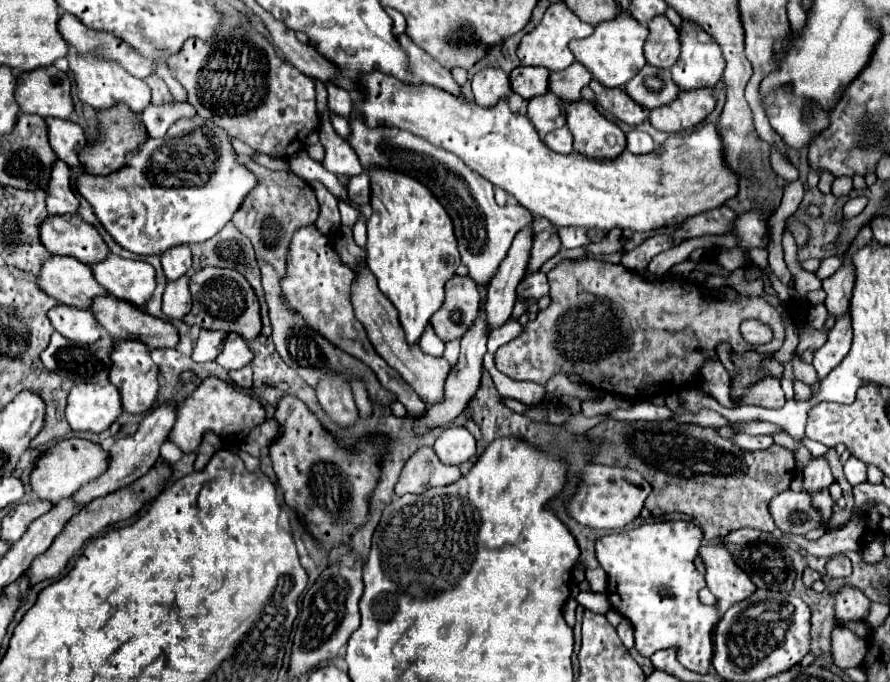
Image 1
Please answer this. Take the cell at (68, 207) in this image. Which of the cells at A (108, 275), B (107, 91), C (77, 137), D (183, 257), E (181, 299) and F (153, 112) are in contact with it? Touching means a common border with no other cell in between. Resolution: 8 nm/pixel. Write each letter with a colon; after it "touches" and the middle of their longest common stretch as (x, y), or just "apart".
A: apart
B: apart
C: touches (65, 163)
D: apart
E: apart
F: apart

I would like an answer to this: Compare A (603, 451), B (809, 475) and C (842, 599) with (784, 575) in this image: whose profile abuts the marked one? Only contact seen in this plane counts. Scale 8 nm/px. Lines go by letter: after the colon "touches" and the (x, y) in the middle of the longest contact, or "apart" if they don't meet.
A: touches (748, 527)
B: apart
C: apart

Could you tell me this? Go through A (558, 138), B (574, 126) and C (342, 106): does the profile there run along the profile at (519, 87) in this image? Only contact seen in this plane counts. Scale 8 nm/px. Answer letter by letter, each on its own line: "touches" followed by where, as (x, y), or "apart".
A: apart
B: apart
C: apart

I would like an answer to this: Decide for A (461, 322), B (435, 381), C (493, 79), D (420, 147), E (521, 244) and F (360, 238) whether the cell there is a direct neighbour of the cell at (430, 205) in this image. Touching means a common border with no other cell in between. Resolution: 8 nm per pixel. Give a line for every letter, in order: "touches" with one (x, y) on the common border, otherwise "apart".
A: touches (444, 297)
B: touches (390, 302)
C: apart
D: touches (433, 195)
E: apart
F: touches (366, 233)

